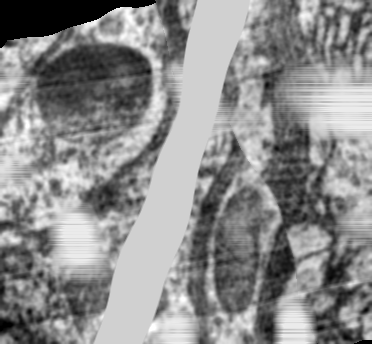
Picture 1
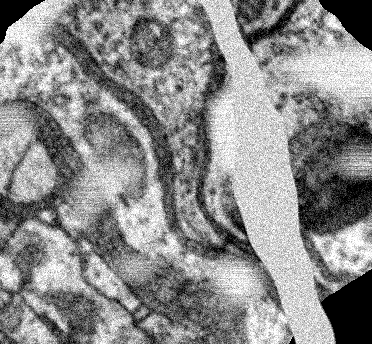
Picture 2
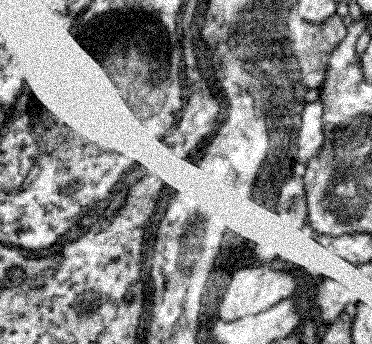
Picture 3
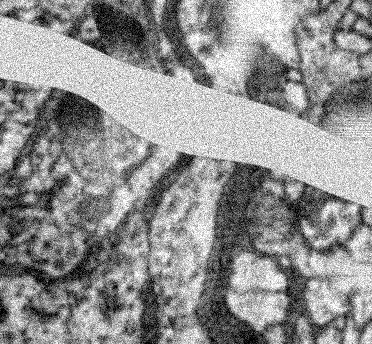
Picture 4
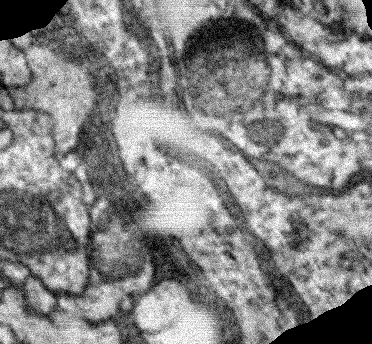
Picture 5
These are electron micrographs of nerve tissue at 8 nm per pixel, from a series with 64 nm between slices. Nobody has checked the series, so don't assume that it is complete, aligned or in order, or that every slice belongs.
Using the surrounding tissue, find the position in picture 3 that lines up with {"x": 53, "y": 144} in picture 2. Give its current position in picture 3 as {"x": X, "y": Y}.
{"x": 217, "y": 297}

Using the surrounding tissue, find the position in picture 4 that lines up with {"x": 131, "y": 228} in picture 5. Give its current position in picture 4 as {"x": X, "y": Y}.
{"x": 247, "y": 206}

